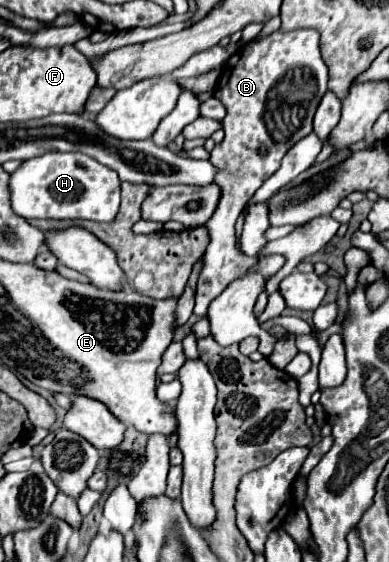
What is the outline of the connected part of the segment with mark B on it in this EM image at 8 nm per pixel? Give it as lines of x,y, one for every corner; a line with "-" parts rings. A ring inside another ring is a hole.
295,29
289,33
275,31
271,35
253,39
247,45
239,47
239,51
233,57
229,57
229,61
223,65
223,73
215,89
215,97
221,99
227,107
227,115
223,119
225,139
219,145
215,145
209,157
209,161
217,169
215,181
221,185
221,203
217,205
213,219
209,219
207,223
211,241
209,241
209,249
205,249
205,255
203,255
205,267
197,283
195,309
193,309
195,315
205,317
211,301
219,296
232,281
245,277
247,271
257,265
255,257
247,257
235,247
235,221
243,205
257,191
257,187
261,187
261,183
279,169
279,163
283,155
289,151
289,147
293,147
299,139
303,139
313,131
313,115
325,91
327,91
327,67
319,53
319,33
313,29

